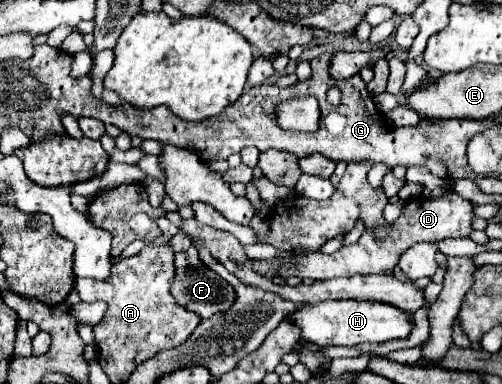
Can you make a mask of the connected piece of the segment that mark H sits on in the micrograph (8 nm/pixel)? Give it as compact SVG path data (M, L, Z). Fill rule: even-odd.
M326 301L320 305L304 305L294 313L294 323L302 329L302 341L312 341L320 347L332 345L360 345L360 343L386 343L392 339L408 339L414 329L412 315L396 309L394 305L384 305L382 301ZM324 335L330 335L330 341L320 343Z

